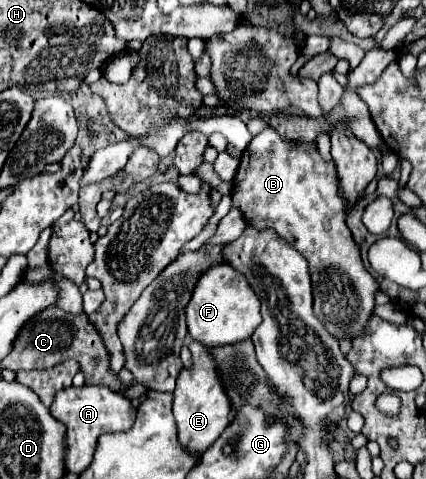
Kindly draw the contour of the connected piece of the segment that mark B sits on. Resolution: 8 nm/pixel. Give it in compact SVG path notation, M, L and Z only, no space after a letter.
M266 127L250 141L250 145L242 153L240 167L234 177L232 199L234 207L244 213L250 225L254 225L256 229L272 227L282 239L290 241L292 247L308 261L314 291L314 315L322 321L326 331L338 341L362 335L376 305L374 297L378 291L378 281L366 271L360 259L360 247L352 239L352 233L346 225L346 209L342 199L338 197L338 177L334 165L326 163L316 147L288 145L272 127Z

